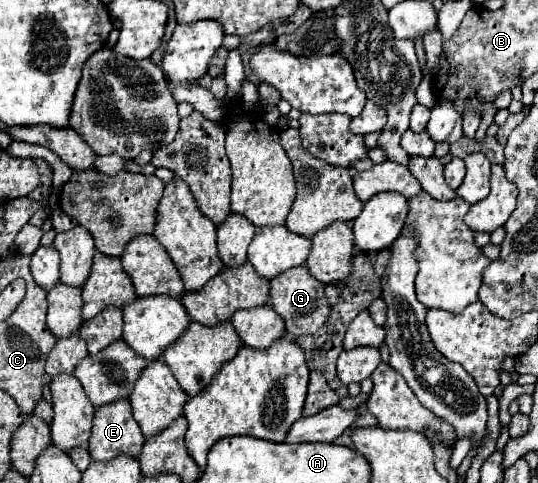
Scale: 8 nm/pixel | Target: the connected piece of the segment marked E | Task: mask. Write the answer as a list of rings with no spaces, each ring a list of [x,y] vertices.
[[[127,399],[97,407],[91,439],[87,441],[87,449],[95,461],[111,461],[119,453],[139,457],[143,441],[145,437],[131,415]]]

